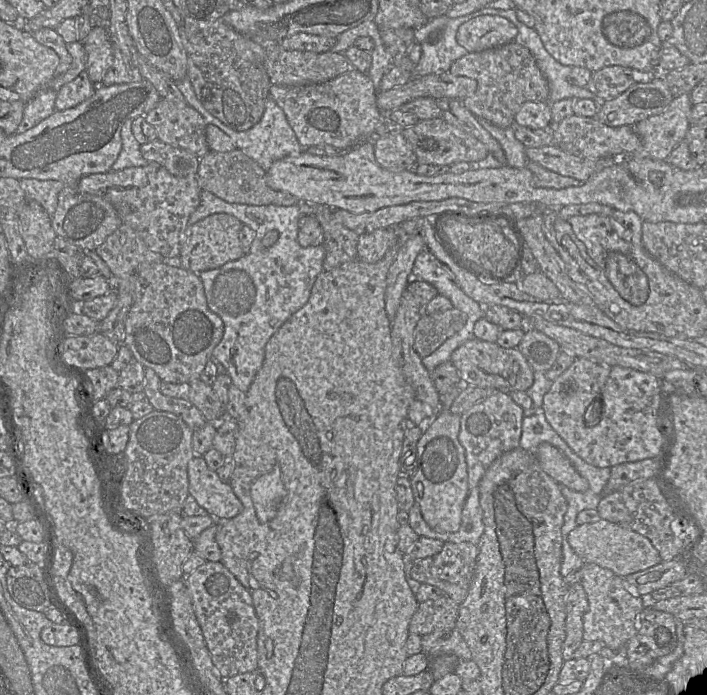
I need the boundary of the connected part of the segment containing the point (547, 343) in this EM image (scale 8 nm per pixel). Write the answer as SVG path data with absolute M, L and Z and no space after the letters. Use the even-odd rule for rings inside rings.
M528 328L517 349L523 354L534 372L548 371L561 351L560 345L544 333Z

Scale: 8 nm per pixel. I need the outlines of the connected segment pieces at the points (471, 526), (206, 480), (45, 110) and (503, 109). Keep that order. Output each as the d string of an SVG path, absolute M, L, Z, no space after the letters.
M479 488L469 491L462 510L460 529L449 533L448 541L461 543L469 542L478 545L484 532L483 510L480 505Z
M195 455L188 463L188 490L196 502L212 517L231 519L243 510L243 504L229 482L222 481L215 471L210 470L203 456Z
M47 87L39 91L27 102L23 118L17 127L16 133L24 133L51 116L55 111L56 95L57 90L54 87Z
M515 41L480 52L468 52L453 62L448 72L477 82L474 94L461 100L462 104L477 118L483 118L502 129L512 126L523 103L548 101L549 86L546 78L530 51Z

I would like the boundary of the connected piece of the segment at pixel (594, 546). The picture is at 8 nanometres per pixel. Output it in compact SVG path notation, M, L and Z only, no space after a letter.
M603 519L593 523L577 525L570 532L568 541L571 548L584 563L592 563L607 568L622 578L647 570L662 561L658 550L648 538Z

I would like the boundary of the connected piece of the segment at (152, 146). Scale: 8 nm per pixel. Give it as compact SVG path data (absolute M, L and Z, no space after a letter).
M158 138L140 147L146 161L156 162L176 177L196 177L199 158L181 148L173 147Z

